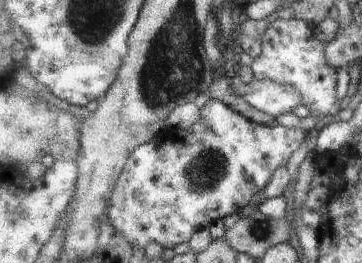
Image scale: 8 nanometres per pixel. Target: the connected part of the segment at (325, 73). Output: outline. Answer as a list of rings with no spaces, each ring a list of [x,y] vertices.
[[[273,18],[272,25],[264,36],[264,51],[253,63],[252,70],[259,80],[272,80],[299,89],[306,96],[306,104],[313,108],[313,116],[321,120],[325,116],[341,114],[346,103],[337,96],[337,69],[330,64],[326,45],[315,37],[315,27],[302,19],[296,21]]]

